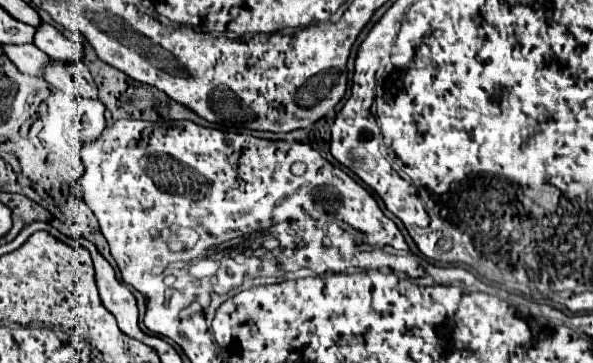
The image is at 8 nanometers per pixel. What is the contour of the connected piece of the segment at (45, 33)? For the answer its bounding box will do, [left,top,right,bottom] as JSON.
[34,23,84,63]

